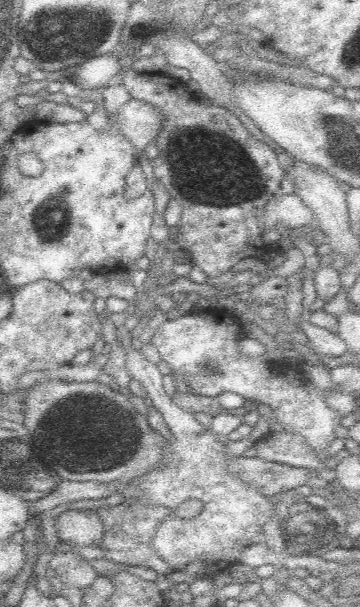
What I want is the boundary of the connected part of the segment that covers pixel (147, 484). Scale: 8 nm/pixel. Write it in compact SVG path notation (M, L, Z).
M149 350L127 352L125 365L131 378L143 386L146 397L151 399L151 407L161 412L171 432L165 461L135 480L127 491L128 495L133 495L133 502L137 504L165 506L171 510L189 499L203 501L203 511L197 517L181 519L169 516L159 523L152 541L156 554L168 564L171 572L179 571L185 575L189 584L229 571L237 565L243 549L253 543L256 535L263 533L264 525L275 514L273 500L228 470L231 454L225 439L197 422L191 412L173 403L171 392L163 389L164 376Z

